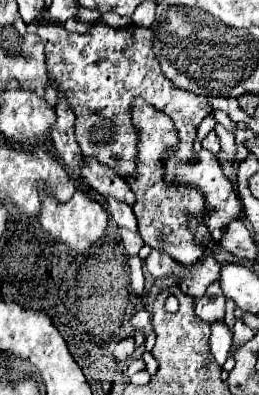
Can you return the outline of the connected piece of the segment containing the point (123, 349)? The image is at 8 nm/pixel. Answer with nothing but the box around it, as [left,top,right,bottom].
[115,338,135,360]

